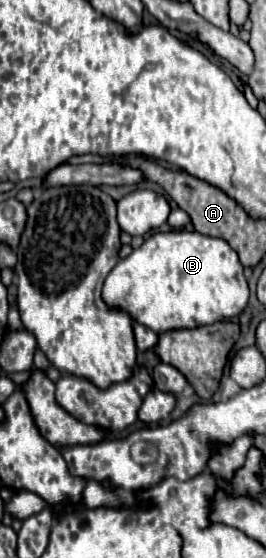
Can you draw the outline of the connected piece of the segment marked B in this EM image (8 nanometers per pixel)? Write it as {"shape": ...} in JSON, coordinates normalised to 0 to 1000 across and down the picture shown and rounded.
{"shape":[[[699,412],[579,416],[481,462],[444,466],[383,513],[383,538],[406,552],[474,559],[586,599],[895,566],[925,552],[932,530],[917,480],[857,434]]]}

